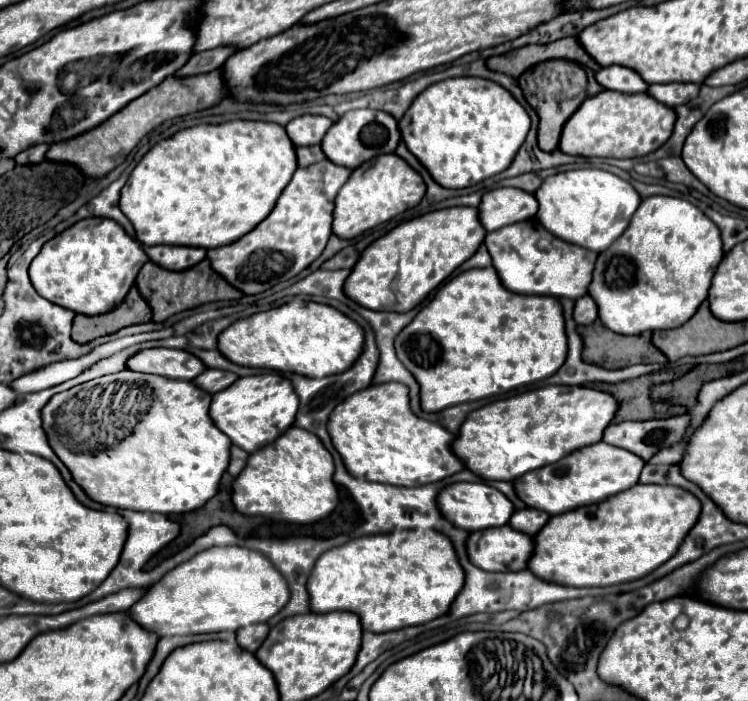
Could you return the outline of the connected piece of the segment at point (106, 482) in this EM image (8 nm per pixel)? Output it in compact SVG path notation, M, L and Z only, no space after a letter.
M122 370L118 374L108 374L90 382L84 382L76 388L70 388L68 392L60 392L52 396L52 400L44 406L42 410L42 422L44 422L44 432L48 436L50 448L56 452L56 456L66 464L66 468L72 472L76 484L98 504L104 506L114 506L114 508L128 508L128 510L138 510L138 512L160 512L160 514L182 514L182 512L192 512L200 506L204 506L216 492L222 474L228 468L230 462L230 438L216 428L212 422L208 408L210 408L212 396L204 390L200 390L194 382L188 380L170 380L164 376L156 374L144 374L144 372L132 372L132 370Z

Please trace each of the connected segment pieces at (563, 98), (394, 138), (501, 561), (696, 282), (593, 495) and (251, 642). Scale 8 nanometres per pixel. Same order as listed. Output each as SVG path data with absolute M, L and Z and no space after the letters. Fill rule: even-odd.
M548 60L548 62L540 62L534 68L528 70L528 86L532 96L536 98L536 114L538 114L538 146L544 152L552 152L558 148L558 140L560 140L560 132L564 122L580 108L580 104L584 102L586 96L586 84L588 78L584 80L574 80L574 62L568 60Z
M350 110L330 126L328 134L324 134L320 142L320 148L324 150L324 156L330 162L356 170L360 164L374 156L394 152L398 144L400 144L398 122L390 114L384 114L380 110Z
M508 524L472 532L466 544L472 562L488 572L524 570L534 552L534 538Z
M648 196L642 200L640 208L634 212L632 216L632 222L630 226L626 228L626 232L604 252L600 252L598 260L596 260L596 268L594 268L594 278L592 278L592 284L588 288L588 294L596 300L598 304L598 316L600 320L604 322L606 328L610 328L612 332L618 332L618 334L642 334L646 330L670 330L670 328L678 328L682 324L686 324L698 310L698 306L706 300L708 296L708 290L710 290L710 282L716 274L716 268L718 264L722 262L724 258L724 250L722 250L722 240L720 240L720 230L716 230L716 224L706 218L696 206L692 206L690 202L682 200L682 198L672 198L672 196Z
M598 442L586 448L580 448L568 456L564 456L560 462L554 462L552 466L544 466L540 470L532 470L520 478L514 480L518 498L536 510L544 510L550 516L562 514L580 506L598 504L606 500L608 496L614 496L622 490L632 488L638 484L640 472L644 468L644 460L636 454L616 448L606 442Z
M252 624L252 626L244 626L240 628L236 634L238 634L238 644L248 650L248 652L256 652L260 648L260 644L264 642L264 638L268 636L270 632L270 626L268 624Z

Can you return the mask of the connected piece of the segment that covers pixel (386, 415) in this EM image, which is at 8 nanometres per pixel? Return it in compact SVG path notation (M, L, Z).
M390 382L352 394L336 406L328 428L348 472L356 478L394 486L418 486L464 470L464 462L452 452L456 436L438 422L418 418L410 410L410 390L404 384Z

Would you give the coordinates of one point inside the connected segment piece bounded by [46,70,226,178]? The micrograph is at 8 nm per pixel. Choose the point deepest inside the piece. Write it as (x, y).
(97, 152)

